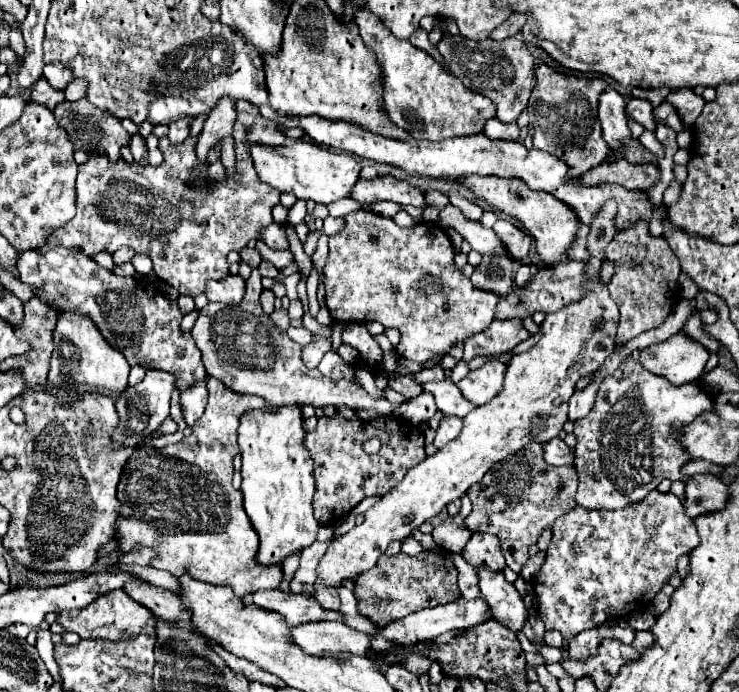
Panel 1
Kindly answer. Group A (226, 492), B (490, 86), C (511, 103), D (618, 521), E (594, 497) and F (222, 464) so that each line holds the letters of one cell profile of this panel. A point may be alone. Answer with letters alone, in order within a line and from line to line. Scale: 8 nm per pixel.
A F
B C
D
E

